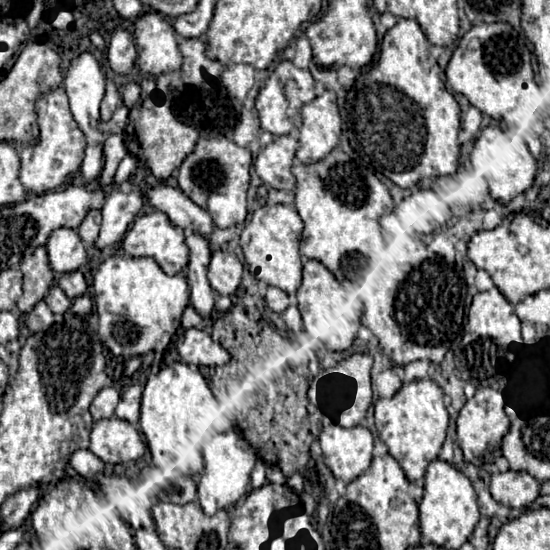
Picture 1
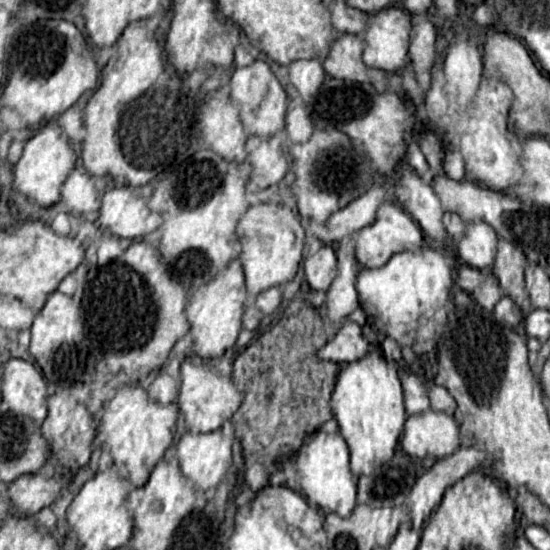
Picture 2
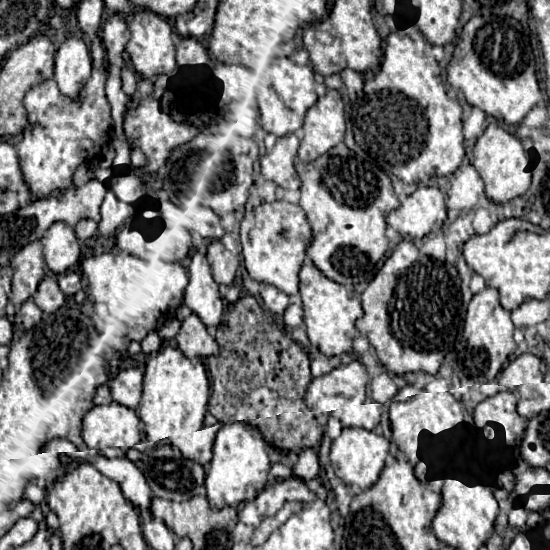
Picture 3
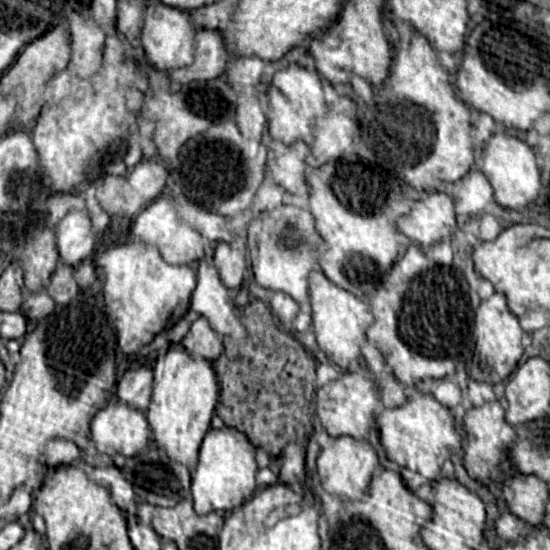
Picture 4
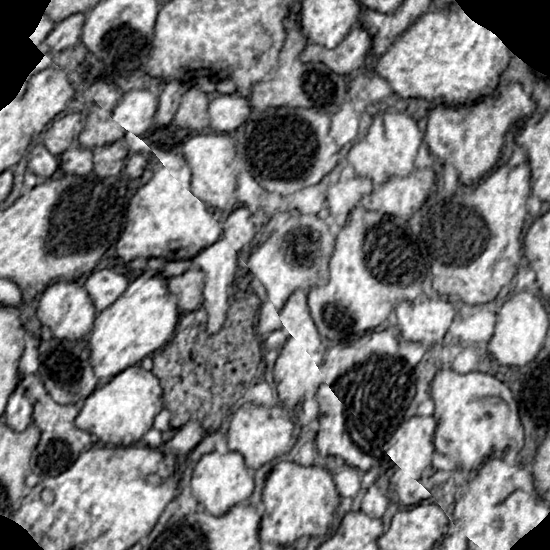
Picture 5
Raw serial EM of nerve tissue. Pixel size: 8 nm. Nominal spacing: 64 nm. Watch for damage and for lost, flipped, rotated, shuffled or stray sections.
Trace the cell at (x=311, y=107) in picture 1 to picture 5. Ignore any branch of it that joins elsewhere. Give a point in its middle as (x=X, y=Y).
(x=402, y=197)

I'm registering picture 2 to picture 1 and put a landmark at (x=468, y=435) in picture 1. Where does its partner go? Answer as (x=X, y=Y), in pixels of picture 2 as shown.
(x=84, y=438)

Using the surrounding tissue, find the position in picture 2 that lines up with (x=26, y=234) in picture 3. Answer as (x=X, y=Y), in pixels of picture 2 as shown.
(x=510, y=228)

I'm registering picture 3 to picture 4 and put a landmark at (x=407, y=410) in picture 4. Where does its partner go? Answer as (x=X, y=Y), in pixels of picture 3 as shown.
(x=420, y=404)

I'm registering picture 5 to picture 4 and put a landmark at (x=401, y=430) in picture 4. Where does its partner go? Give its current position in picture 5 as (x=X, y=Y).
(x=288, y=483)

